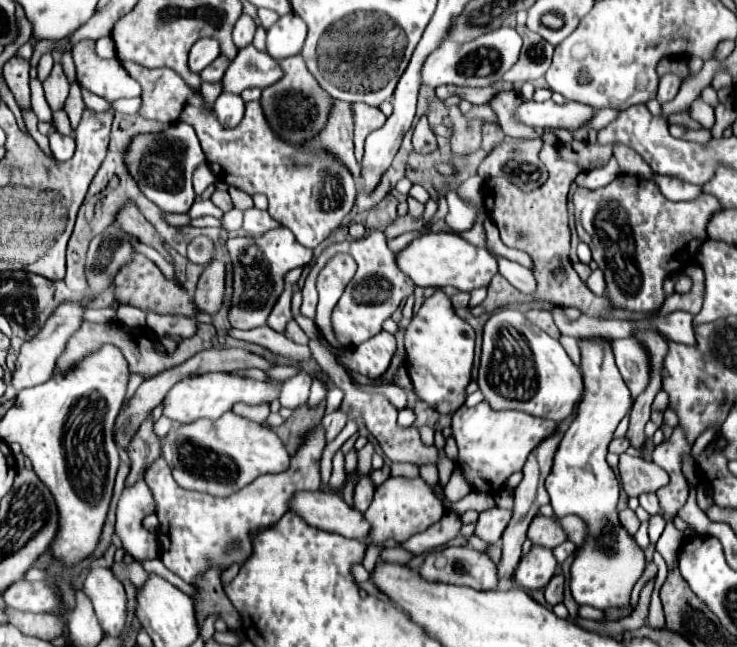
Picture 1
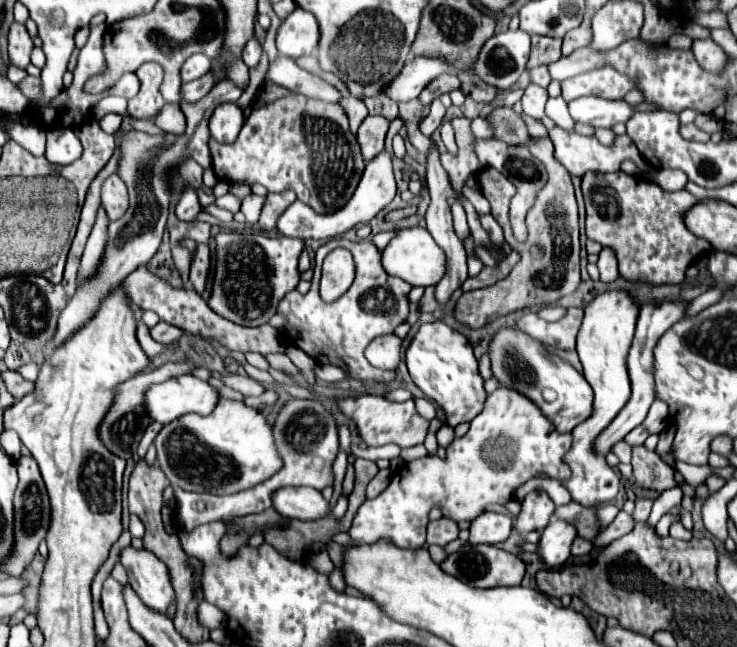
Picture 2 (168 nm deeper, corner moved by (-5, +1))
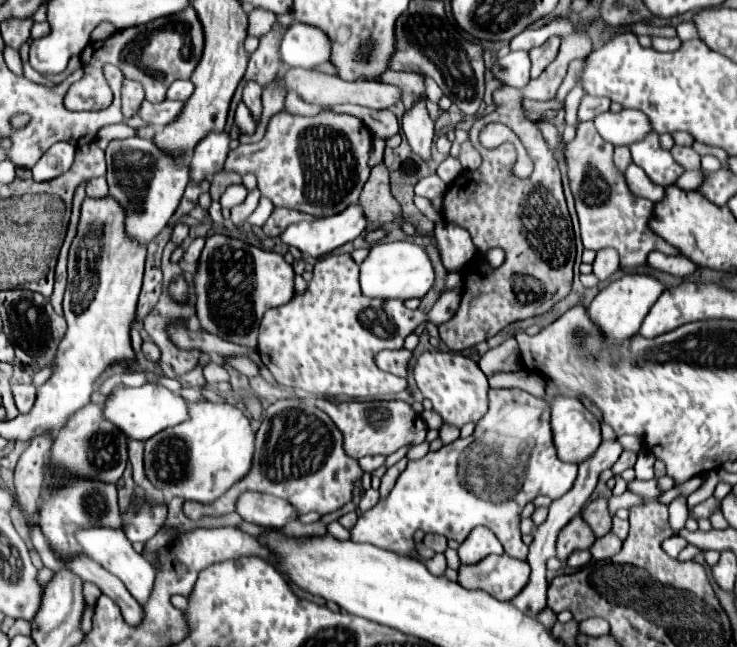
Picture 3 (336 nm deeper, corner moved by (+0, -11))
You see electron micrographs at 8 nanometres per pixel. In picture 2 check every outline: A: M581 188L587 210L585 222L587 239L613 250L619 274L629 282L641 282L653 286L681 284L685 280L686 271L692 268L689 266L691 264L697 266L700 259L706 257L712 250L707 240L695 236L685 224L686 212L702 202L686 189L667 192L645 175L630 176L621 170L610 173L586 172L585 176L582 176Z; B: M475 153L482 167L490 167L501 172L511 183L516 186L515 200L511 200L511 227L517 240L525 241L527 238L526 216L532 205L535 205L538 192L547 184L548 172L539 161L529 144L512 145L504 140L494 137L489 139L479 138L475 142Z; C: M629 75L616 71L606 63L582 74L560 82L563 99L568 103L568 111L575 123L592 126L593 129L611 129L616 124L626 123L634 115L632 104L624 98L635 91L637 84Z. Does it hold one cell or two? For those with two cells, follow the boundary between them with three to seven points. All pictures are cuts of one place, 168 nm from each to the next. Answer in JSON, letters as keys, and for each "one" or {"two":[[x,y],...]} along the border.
{"A":"one","B":"one","C":{"two":[[624,99],[607,99],[599,95],[586,95],[574,98],[568,103]]}}

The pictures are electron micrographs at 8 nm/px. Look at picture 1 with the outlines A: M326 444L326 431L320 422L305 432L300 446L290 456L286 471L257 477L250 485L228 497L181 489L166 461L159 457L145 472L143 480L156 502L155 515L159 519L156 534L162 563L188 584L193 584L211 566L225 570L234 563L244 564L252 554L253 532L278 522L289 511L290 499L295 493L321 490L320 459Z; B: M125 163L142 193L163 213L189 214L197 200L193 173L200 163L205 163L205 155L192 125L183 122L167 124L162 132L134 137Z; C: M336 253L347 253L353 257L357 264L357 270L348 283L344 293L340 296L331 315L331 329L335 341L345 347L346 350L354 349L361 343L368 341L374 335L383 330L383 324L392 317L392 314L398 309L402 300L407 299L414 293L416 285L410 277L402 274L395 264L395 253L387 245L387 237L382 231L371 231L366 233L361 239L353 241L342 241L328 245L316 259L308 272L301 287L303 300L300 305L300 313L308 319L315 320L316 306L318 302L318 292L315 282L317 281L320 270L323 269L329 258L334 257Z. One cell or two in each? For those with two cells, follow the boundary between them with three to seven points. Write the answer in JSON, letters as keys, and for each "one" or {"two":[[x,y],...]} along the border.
{"A":"one","B":"one","C":"one"}

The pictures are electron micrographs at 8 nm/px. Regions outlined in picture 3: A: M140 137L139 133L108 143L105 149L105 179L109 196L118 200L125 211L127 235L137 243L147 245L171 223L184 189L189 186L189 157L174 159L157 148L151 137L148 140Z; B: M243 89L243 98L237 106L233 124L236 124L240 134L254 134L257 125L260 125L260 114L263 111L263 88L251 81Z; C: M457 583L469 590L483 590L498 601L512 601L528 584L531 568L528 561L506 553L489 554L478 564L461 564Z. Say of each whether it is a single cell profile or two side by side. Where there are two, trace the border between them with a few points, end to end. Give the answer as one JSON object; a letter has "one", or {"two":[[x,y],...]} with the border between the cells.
{"A":"one","B":{"two":[[241,102],[249,109],[249,114],[256,125]]},"C":"one"}

